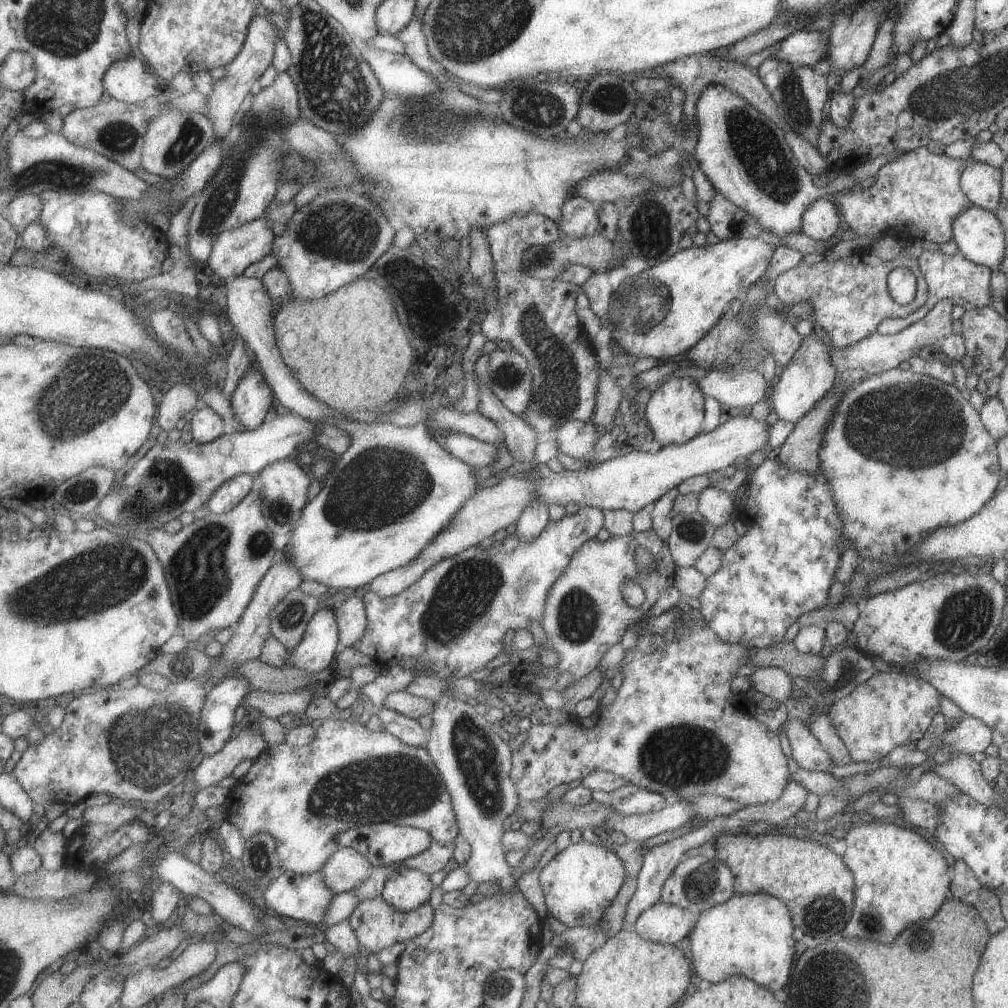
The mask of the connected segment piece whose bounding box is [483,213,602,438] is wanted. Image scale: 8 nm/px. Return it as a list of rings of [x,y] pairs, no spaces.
[[[532,213],[527,217],[514,216],[506,222],[498,222],[488,230],[500,288],[500,304],[489,312],[483,322],[483,333],[488,339],[509,341],[516,349],[530,360],[534,366],[534,402],[524,418],[538,430],[543,438],[555,437],[558,430],[570,421],[580,420],[590,422],[597,408],[597,392],[600,388],[602,368],[592,342],[586,332],[586,327],[580,320],[578,312],[580,294],[583,288],[576,283],[564,282],[558,279],[542,280],[526,270],[526,253],[533,246],[549,245],[564,236],[559,224],[542,214]]]

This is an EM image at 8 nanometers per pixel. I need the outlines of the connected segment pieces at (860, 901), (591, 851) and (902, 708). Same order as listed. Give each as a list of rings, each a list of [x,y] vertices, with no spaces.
[[[864,817],[864,824],[840,834],[847,842],[841,857],[855,878],[855,905],[843,938],[888,944],[908,926],[930,920],[950,898],[952,880],[946,859],[910,826],[884,824]]]
[[[581,840],[577,844],[571,844],[567,849],[554,857],[544,868],[539,876],[543,886],[544,907],[556,918],[562,919],[569,927],[593,927],[602,920],[604,910],[608,904],[616,898],[622,882],[624,882],[624,868],[622,859],[610,848],[603,844],[596,845]]]
[[[878,671],[848,696],[835,701],[827,713],[852,761],[875,762],[898,746],[923,738],[934,716],[940,712],[941,696],[935,686],[916,675],[904,671]]]

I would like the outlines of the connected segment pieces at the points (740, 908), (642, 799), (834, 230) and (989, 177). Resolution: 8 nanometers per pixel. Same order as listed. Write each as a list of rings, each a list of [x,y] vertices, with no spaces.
[[[766,893],[735,894],[730,900],[700,914],[694,930],[689,934],[692,950],[689,957],[698,976],[711,984],[724,982],[730,976],[743,976],[778,995],[780,988],[784,988],[790,980],[794,954],[798,951],[797,942],[792,937],[794,929],[788,907],[779,898]]]
[[[626,783],[626,786],[614,792],[596,790],[593,792],[593,799],[604,806],[614,808],[621,815],[658,812],[667,806],[667,798],[662,794],[640,788],[632,783]]]
[[[826,197],[812,202],[802,218],[801,234],[814,238],[817,243],[830,240],[845,228],[838,208]]]
[[[970,161],[961,174],[962,192],[974,206],[994,213],[1002,196],[1002,171],[983,162]]]

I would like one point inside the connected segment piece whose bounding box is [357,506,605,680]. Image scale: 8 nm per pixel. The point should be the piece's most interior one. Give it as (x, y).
(452, 622)

